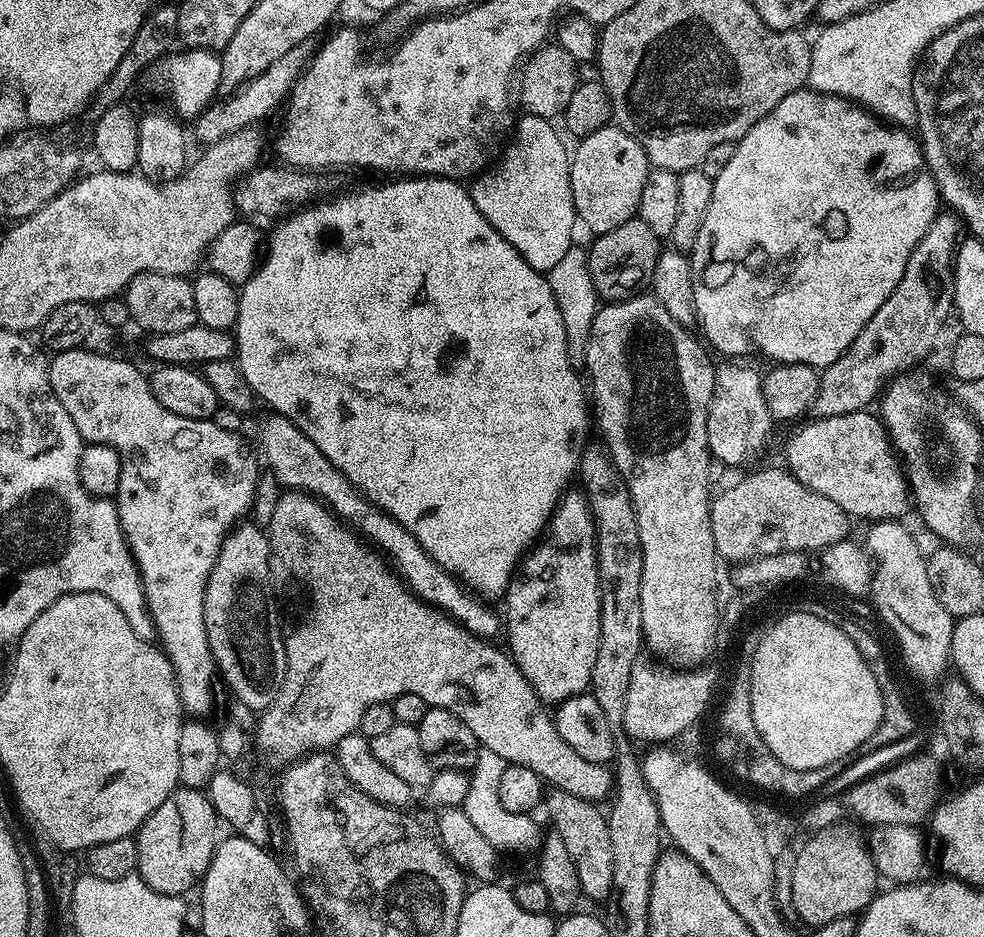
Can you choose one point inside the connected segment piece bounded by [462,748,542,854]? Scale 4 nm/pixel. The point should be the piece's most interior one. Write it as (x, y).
(507, 831)

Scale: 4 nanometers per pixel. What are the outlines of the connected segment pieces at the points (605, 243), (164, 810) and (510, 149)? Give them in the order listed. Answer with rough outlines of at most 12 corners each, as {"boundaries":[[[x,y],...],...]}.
{"boundaries":[[[638,218],[587,249],[604,302],[651,285],[662,240]],[[177,787],[135,833],[136,872],[183,897],[218,845],[201,789]],[[521,115],[474,206],[547,274],[574,247],[570,157]]]}

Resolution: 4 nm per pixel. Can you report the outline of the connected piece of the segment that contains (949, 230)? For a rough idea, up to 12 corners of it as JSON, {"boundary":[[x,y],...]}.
{"boundary":[[937,212],[902,282],[819,373],[813,417],[867,409],[954,308],[962,220]]}

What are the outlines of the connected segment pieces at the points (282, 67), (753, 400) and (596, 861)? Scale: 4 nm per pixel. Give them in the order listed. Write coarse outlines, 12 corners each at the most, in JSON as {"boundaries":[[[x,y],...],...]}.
{"boundaries":[[[307,43],[282,54],[196,120],[211,144],[261,123],[311,61]],[[740,362],[715,365],[708,451],[726,464],[759,446],[770,413]],[[553,787],[551,831],[562,837],[585,897],[613,895],[605,813]]]}

